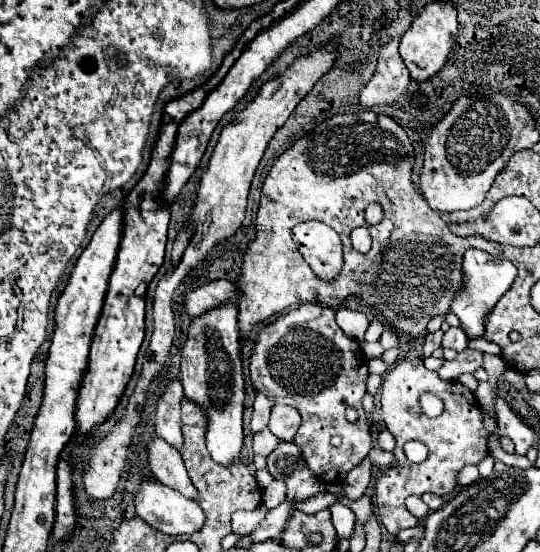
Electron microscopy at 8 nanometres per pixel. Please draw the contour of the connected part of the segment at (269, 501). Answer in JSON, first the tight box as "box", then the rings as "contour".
{"box":[263,481,285,509],"contour":[[[273,481],[267,489],[263,489],[263,505],[267,509],[273,509],[279,503],[283,503],[285,501],[285,493],[283,491],[285,491],[285,487],[281,485],[281,481]]]}

